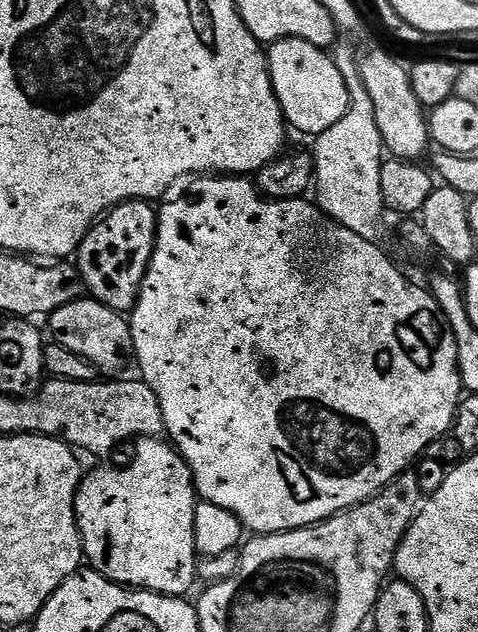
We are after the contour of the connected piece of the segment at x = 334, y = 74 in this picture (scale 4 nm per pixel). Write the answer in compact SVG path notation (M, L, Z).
M296 37L285 41L276 41L270 46L267 65L271 68L271 82L275 88L277 99L283 108L284 118L292 130L299 133L318 135L333 127L350 109L351 95L341 71L338 70L334 56L326 49L313 47L313 43L302 41Z

